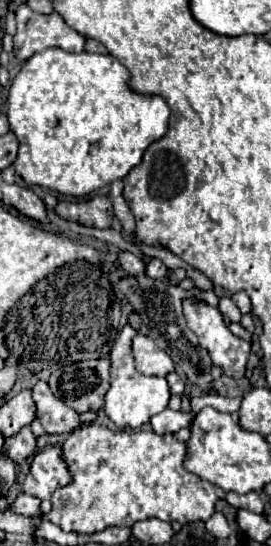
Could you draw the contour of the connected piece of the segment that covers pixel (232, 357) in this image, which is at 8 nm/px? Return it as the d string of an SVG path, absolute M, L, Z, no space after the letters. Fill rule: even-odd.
M184 299L182 305L184 305L184 317L186 317L188 327L196 333L200 345L208 349L208 353L212 357L212 363L222 367L224 375L228 375L228 377L234 377L234 379L244 377L246 361L248 361L248 355L250 355L250 343L230 333L230 329L224 323L224 317L218 311L218 307L212 307L202 299Z

